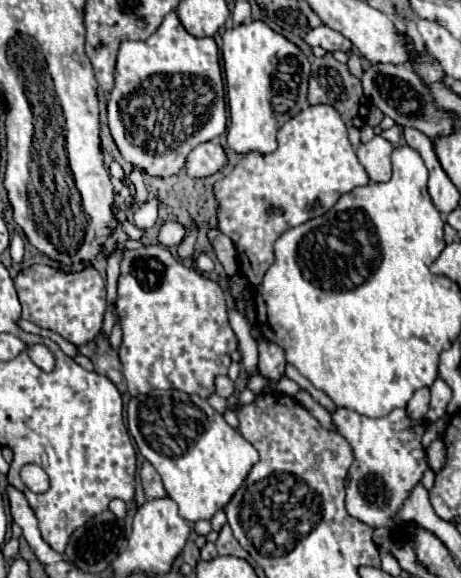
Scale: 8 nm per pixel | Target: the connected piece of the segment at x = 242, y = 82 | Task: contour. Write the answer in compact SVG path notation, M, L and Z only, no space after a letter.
M264 21L234 25L224 31L222 41L230 107L228 145L236 153L272 153L276 149L278 129L300 113L300 103L308 103L310 61L292 41L270 29Z

